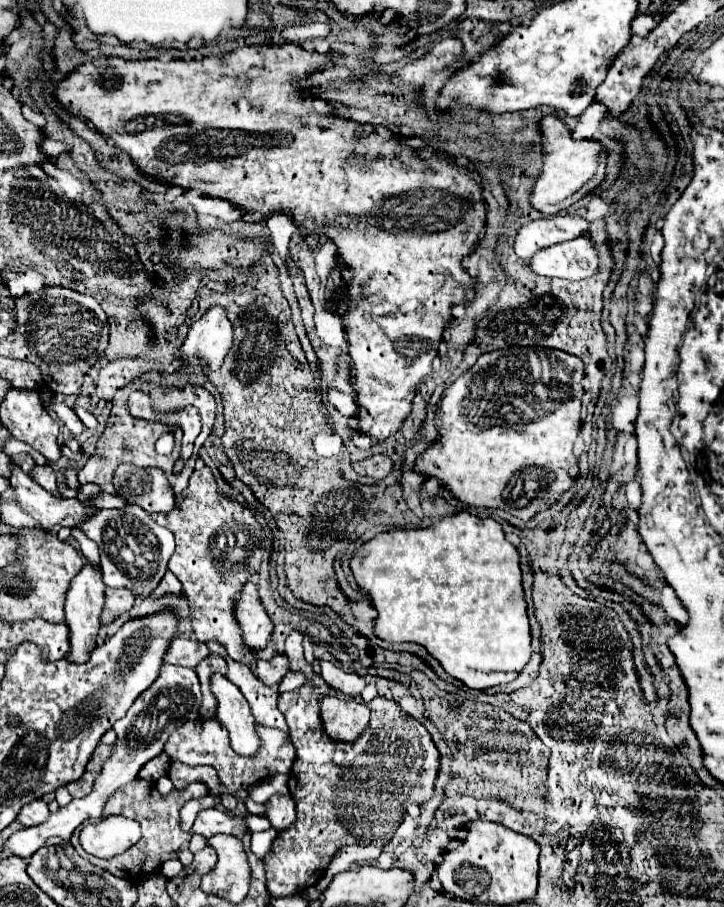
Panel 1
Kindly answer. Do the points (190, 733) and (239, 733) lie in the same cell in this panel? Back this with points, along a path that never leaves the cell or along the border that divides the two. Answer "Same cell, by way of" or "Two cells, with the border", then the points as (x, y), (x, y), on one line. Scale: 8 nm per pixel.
Two cells, with the border (215, 717), (226, 727), (232, 749), (241, 756), (254, 756), (261, 747), (261, 740), (256, 732), (255, 722)

